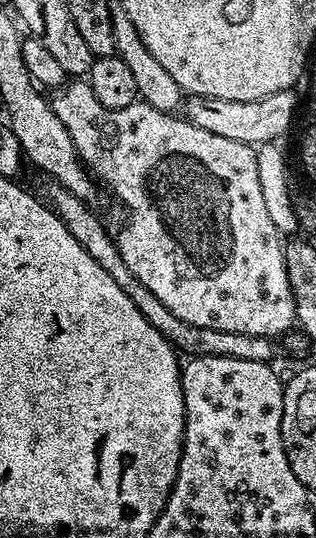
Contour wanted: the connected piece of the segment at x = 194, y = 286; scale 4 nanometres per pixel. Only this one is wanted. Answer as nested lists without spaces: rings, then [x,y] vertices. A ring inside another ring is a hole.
[[[76,78],[65,83],[64,87],[51,97],[50,103],[58,118],[62,118],[62,126],[70,130],[70,138],[74,138],[74,144],[80,159],[84,161],[84,167],[103,187],[105,184],[124,203],[124,208],[128,211],[128,225],[120,233],[116,232],[114,236],[123,261],[138,281],[142,282],[143,286],[146,286],[150,293],[170,310],[171,314],[176,315],[182,322],[196,327],[212,327],[214,330],[271,338],[283,337],[297,323],[296,303],[290,290],[290,278],[286,274],[285,241],[274,226],[274,222],[270,222],[266,201],[262,199],[262,186],[258,183],[256,148],[253,145],[234,142],[234,138],[226,138],[222,134],[210,134],[210,130],[202,130],[179,115],[163,112],[143,102],[122,106],[122,110],[110,110],[102,106],[98,98],[94,98],[94,90],[84,78]]]

